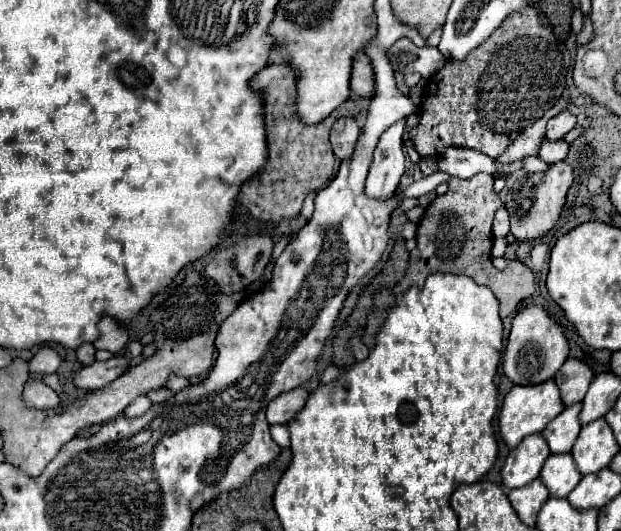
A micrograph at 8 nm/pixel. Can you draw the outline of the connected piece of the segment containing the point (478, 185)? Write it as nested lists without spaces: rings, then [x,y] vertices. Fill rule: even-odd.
[[[478,173],[470,179],[450,177],[448,191],[444,195],[438,195],[428,207],[418,223],[416,231],[416,249],[410,251],[408,271],[402,277],[402,281],[394,289],[384,289],[378,295],[374,295],[374,307],[368,315],[366,325],[366,345],[372,347],[374,333],[378,331],[386,311],[392,307],[394,299],[404,293],[412,285],[422,285],[430,273],[462,273],[472,277],[478,285],[486,285],[492,289],[500,303],[500,317],[508,317],[520,301],[528,299],[534,289],[536,281],[532,271],[520,263],[520,261],[509,261],[504,271],[498,271],[492,265],[490,249],[492,249],[492,221],[494,213],[502,207],[502,201],[498,193],[492,189],[494,175]]]

